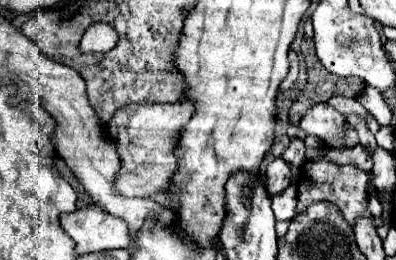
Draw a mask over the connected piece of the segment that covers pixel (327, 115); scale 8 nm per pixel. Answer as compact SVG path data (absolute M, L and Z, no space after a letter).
M323 102L323 104L309 108L301 116L299 128L305 134L317 136L319 140L323 140L327 144L335 144L335 142L341 140L343 122L345 122L345 118L335 108L331 108L327 102Z

